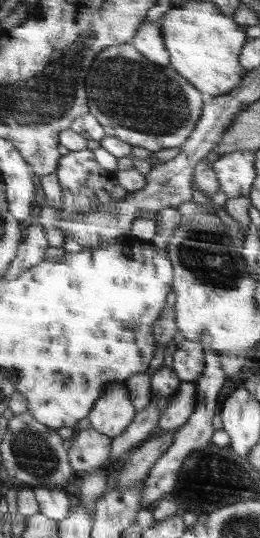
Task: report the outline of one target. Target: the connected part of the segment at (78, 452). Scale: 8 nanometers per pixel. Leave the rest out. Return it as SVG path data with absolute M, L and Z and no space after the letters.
M95 429L76 433L68 443L68 458L77 476L103 468L112 449L113 438Z

